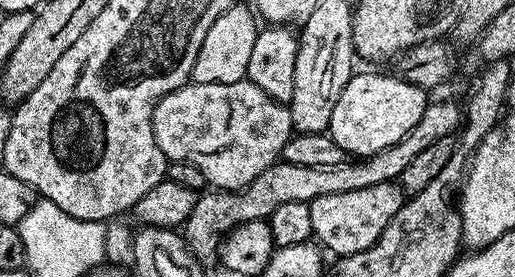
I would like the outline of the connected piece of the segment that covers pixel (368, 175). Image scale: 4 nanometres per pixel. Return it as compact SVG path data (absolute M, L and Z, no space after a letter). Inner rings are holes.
M433 100L422 111L422 119L398 143L378 151L372 157L345 159L342 163L334 163L334 167L301 167L294 163L277 160L275 165L266 167L254 183L244 189L235 191L208 191L196 200L194 211L190 211L188 220L182 226L182 236L188 242L192 254L201 259L215 258L220 252L220 242L232 232L234 227L251 221L263 221L272 216L272 212L282 203L295 201L313 201L318 195L338 195L341 191L358 191L361 187L374 187L374 183L396 181L406 166L430 147L430 143L438 143L438 139L452 137L461 128L462 109L452 101Z

